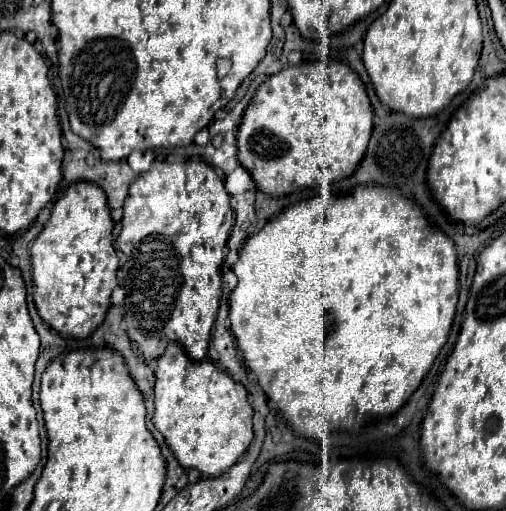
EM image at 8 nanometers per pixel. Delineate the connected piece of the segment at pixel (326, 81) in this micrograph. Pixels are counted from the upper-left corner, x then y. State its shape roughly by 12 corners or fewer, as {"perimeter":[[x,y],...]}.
{"perimeter":[[348,63],[258,87],[238,157],[282,197],[354,173],[374,111]]}

